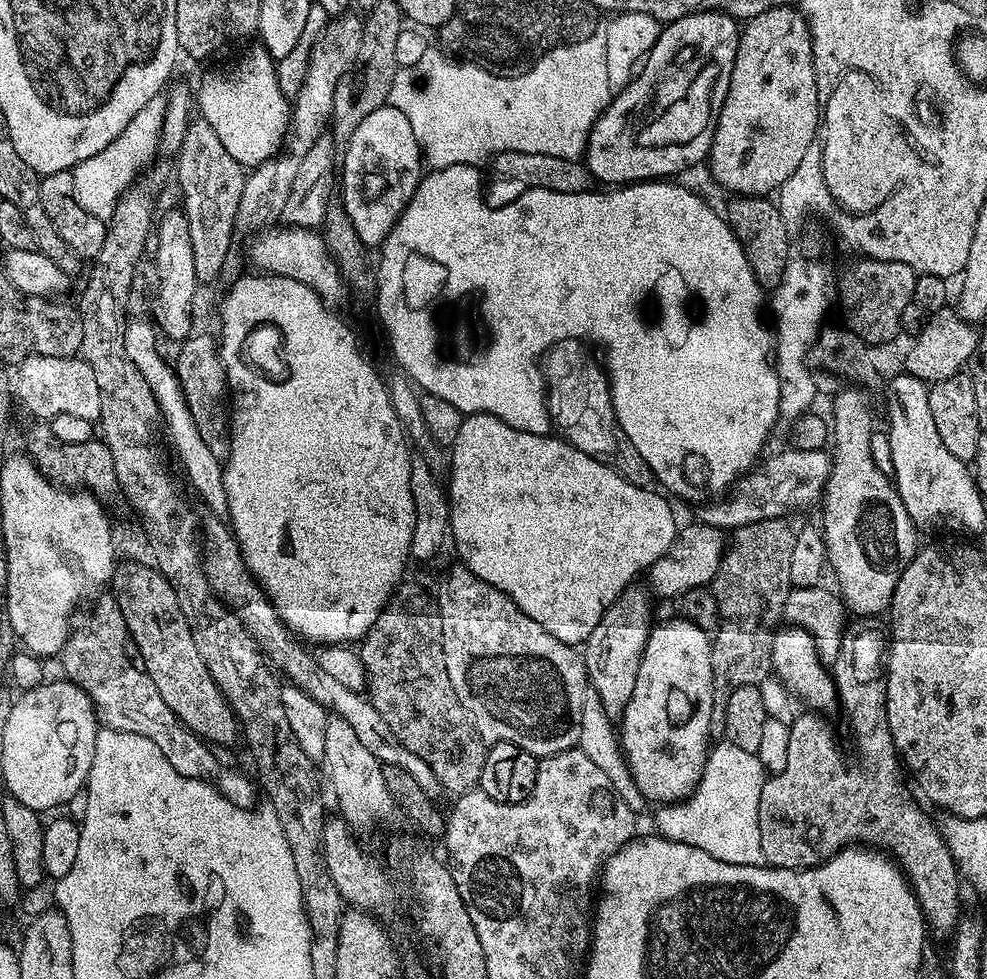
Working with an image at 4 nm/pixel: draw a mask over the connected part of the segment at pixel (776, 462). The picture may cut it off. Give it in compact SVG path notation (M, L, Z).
M795 446L789 447L789 452L780 452L769 460L761 459L755 467L745 472L731 489L732 500L724 498L709 503L702 516L703 523L723 530L735 530L754 522L787 517L787 512L808 508L823 497L831 469L832 458L824 448L798 450Z

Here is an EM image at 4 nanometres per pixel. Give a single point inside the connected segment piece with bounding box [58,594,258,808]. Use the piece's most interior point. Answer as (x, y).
(95, 657)

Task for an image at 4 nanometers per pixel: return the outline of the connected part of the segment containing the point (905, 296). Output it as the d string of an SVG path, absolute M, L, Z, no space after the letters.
M860 258L857 261L857 264L853 268L846 269L844 277L839 277L838 280L838 308L840 304L841 310L844 311L843 323L868 346L888 344L896 335L901 335L902 310L906 310L906 302L910 302L910 298L914 294L918 273L910 266L893 260Z

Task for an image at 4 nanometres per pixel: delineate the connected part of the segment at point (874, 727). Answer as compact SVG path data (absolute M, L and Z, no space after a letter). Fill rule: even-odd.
M856 618L845 631L836 659L831 661L830 671L836 682L839 707L852 719L852 732L856 735L856 764L848 764L836 745L836 736L820 714L800 716L790 724L790 747L786 757L786 770L769 775L762 786L758 803L758 831L761 835L765 865L774 868L816 868L826 863L842 848L871 846L883 850L904 873L904 879L912 887L912 893L920 903L924 922L938 935L946 937L956 930L962 919L960 912L960 884L962 877L948 849L943 831L916 805L910 793L904 792L900 781L902 764L886 718L886 686L882 679L882 665L886 660L886 632L876 628L872 618Z

